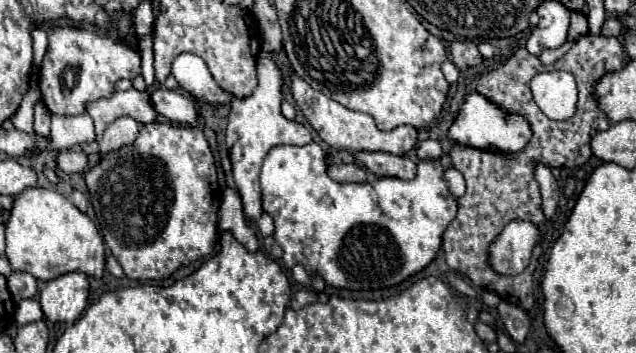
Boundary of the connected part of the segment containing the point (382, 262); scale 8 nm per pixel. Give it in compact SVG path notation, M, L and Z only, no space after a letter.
M316 142L306 146L272 148L260 174L262 210L274 220L274 238L284 250L284 268L292 270L296 264L302 264L310 276L320 274L328 286L346 290L392 288L424 270L436 258L444 230L456 218L456 198L444 182L444 168L440 160L420 160L416 166L418 172L412 180L378 178L372 184L348 184L328 178L326 154Z

